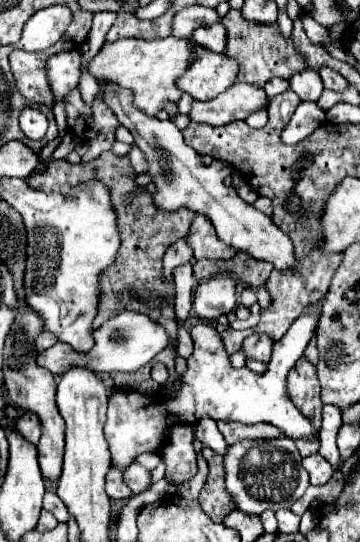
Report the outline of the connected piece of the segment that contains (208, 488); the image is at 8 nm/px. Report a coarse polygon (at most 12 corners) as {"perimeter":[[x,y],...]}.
{"perimeter":[[203,448],[209,476],[199,506],[213,522],[235,510],[225,488],[223,458]]}

